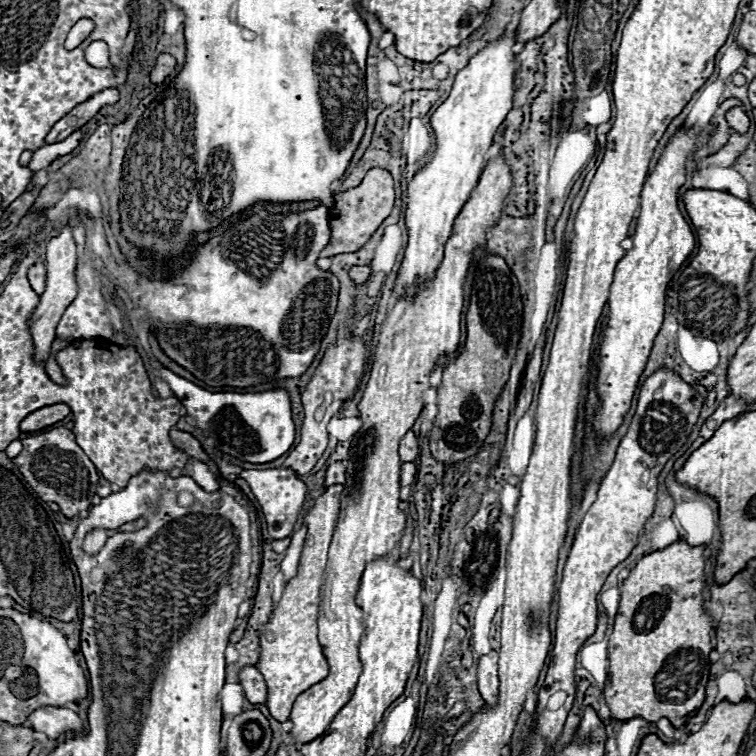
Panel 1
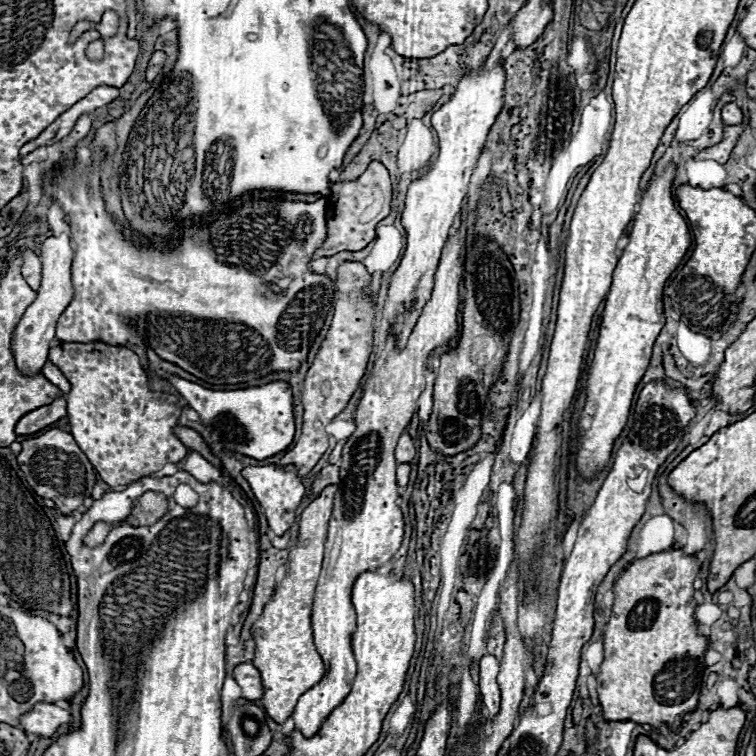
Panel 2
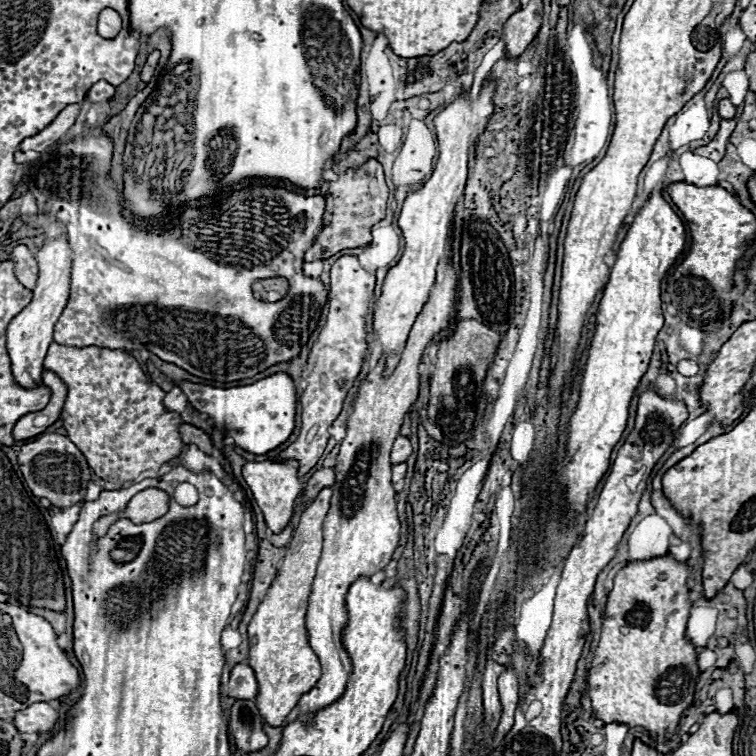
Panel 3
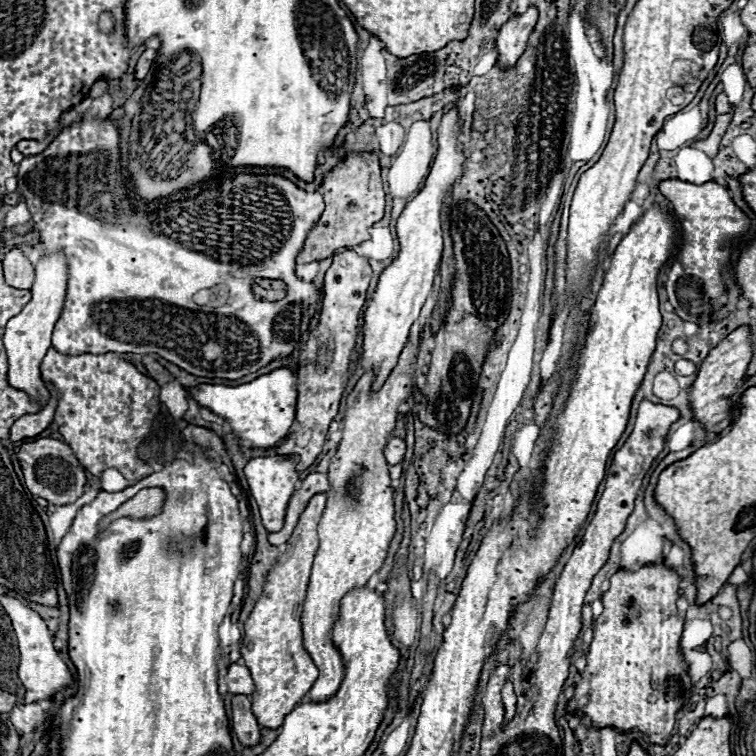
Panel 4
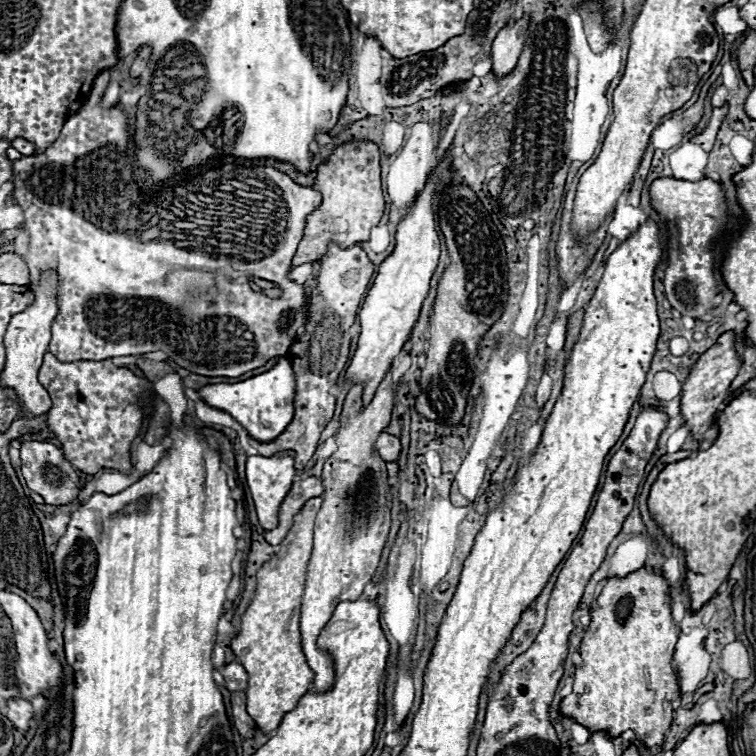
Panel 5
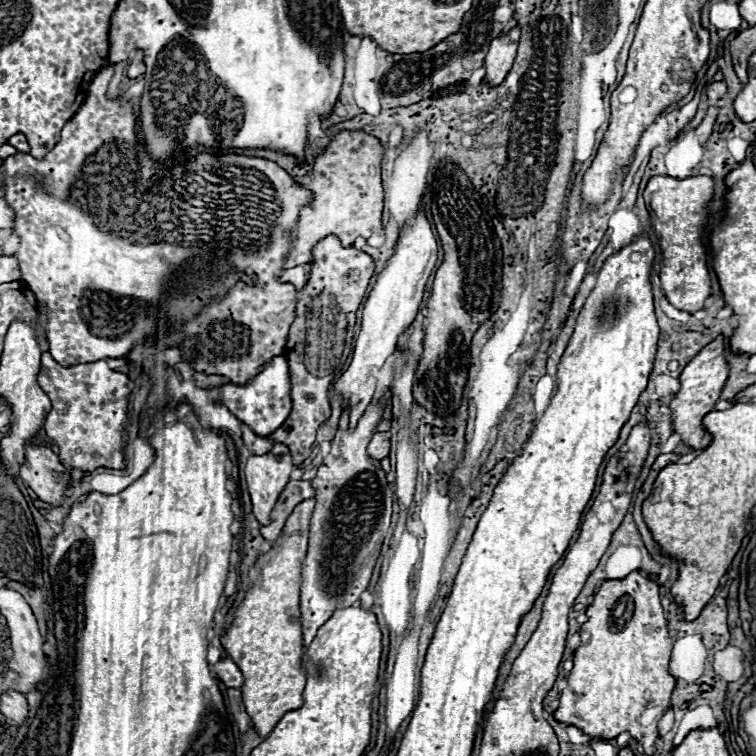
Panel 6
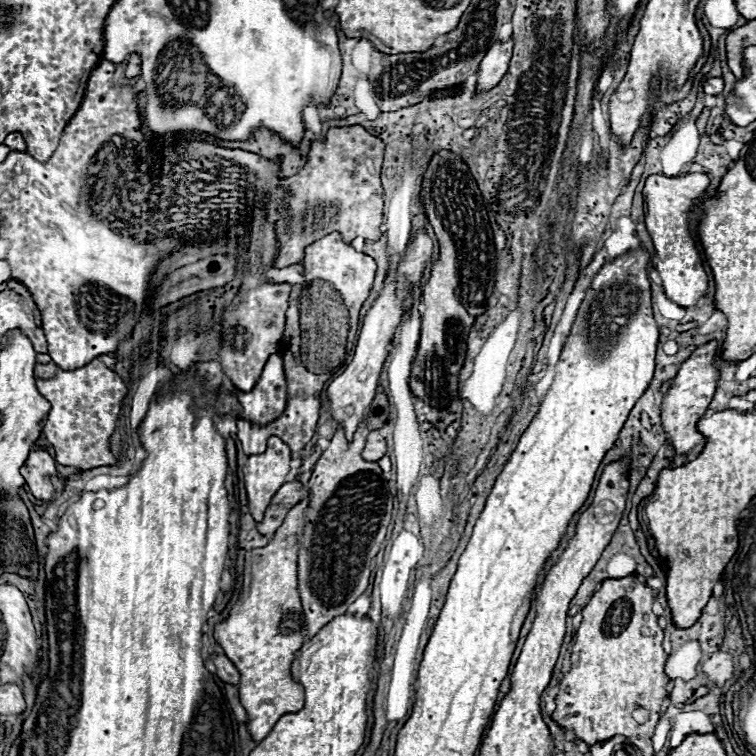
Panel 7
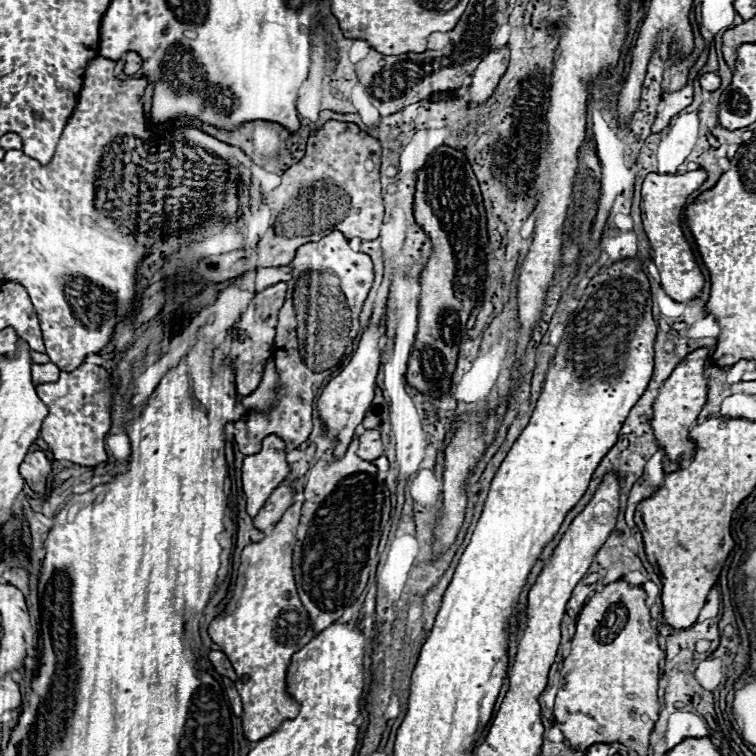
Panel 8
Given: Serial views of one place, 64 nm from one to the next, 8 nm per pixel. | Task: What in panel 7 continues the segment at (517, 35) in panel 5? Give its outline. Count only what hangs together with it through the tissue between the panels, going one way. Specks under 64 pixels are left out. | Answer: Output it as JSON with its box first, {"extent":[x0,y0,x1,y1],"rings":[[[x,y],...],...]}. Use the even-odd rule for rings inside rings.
{"extent":[478,38,514,90],"rings":[[[512,38],[508,42],[494,42],[488,48],[488,52],[478,68],[478,74],[480,74],[478,90],[492,90],[506,76],[510,58],[512,58],[512,48],[514,48]]]}

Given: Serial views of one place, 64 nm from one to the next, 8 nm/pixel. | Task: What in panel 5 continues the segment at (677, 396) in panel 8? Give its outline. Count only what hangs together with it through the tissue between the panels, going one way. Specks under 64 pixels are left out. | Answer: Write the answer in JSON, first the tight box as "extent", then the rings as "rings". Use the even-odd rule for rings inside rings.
{"extent":[682,332,742,442],"rings":[[[726,332],[718,338],[718,342],[708,348],[700,360],[692,366],[684,386],[682,386],[682,416],[686,418],[684,426],[690,428],[696,440],[700,442],[714,442],[718,438],[718,426],[716,426],[716,414],[720,412],[720,404],[726,402],[726,398],[732,396],[730,384],[738,376],[738,370],[742,366],[740,358],[740,338],[736,332]]]}

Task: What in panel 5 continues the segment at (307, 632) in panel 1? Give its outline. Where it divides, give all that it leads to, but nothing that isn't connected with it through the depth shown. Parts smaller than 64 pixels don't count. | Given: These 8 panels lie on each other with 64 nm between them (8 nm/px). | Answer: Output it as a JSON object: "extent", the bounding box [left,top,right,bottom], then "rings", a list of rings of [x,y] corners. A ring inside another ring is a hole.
{"extent":[230,496,322,732],"rings":[[[322,496],[310,498],[302,506],[294,516],[294,526],[282,542],[282,552],[276,554],[276,566],[262,566],[258,570],[256,594],[230,644],[236,660],[248,672],[248,714],[262,732],[276,730],[284,714],[298,706],[298,700],[310,690],[314,680],[314,672],[300,646],[300,602],[306,586],[306,572],[314,544],[314,522],[320,506]]]}

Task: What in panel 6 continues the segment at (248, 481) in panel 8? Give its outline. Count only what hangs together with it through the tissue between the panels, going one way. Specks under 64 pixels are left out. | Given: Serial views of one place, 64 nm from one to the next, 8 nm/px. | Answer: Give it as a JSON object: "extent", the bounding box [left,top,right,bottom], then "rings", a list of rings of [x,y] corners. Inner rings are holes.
{"extent":[246,444,292,526],"rings":[[[274,444],[270,454],[250,456],[246,462],[246,484],[252,496],[252,510],[262,526],[270,524],[270,512],[290,482],[292,472],[290,450],[282,444]]]}

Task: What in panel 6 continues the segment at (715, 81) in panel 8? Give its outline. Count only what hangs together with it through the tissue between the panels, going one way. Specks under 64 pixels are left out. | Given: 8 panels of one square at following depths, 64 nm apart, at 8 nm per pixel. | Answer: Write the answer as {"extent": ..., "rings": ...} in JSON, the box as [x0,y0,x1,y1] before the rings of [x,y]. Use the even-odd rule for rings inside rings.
{"extent":[706,82,726,102],"rings":[[[712,82],[712,84],[708,84],[706,86],[706,94],[708,94],[708,98],[712,100],[712,102],[716,102],[716,100],[720,100],[724,94],[726,94],[726,82]]]}

